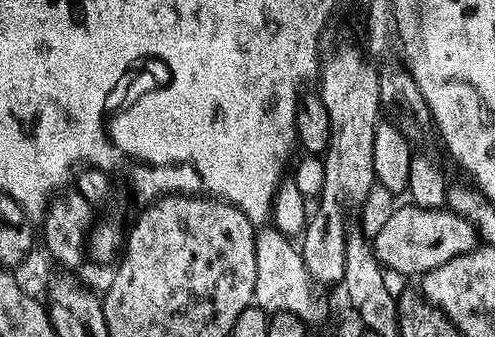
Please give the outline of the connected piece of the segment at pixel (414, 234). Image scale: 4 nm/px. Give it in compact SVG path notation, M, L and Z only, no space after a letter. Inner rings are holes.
M413 203L405 204L398 206L381 223L380 230L374 236L376 258L385 270L423 275L434 267L442 267L442 263L450 263L450 259L477 248L476 228L466 219L462 219L462 215L447 207L427 209Z

